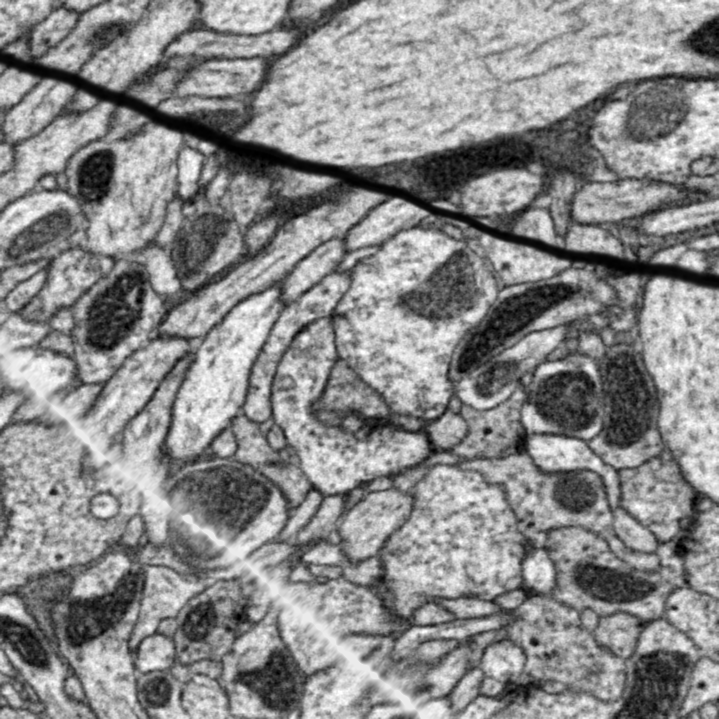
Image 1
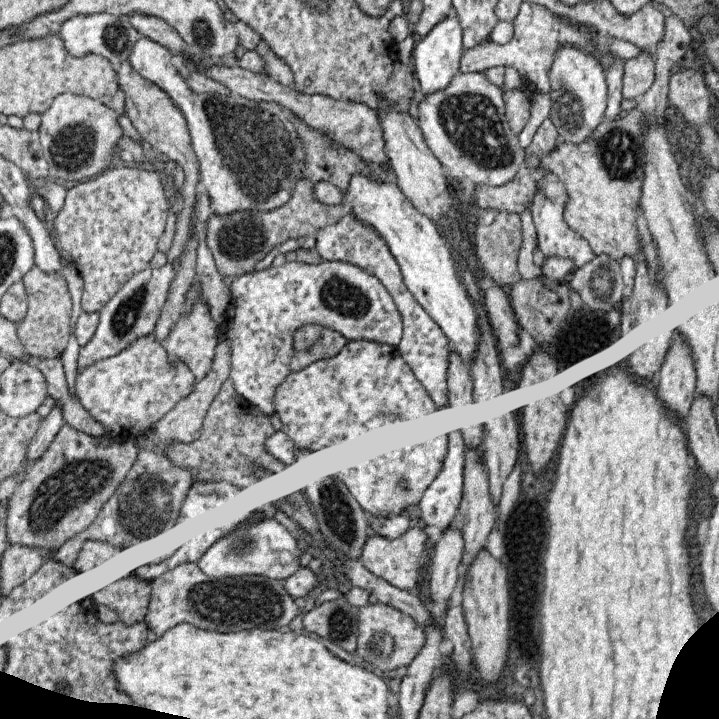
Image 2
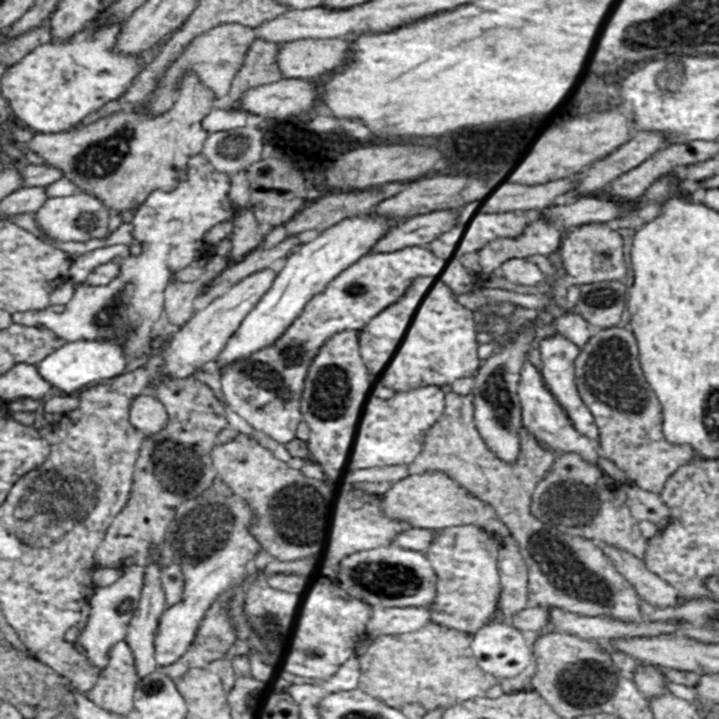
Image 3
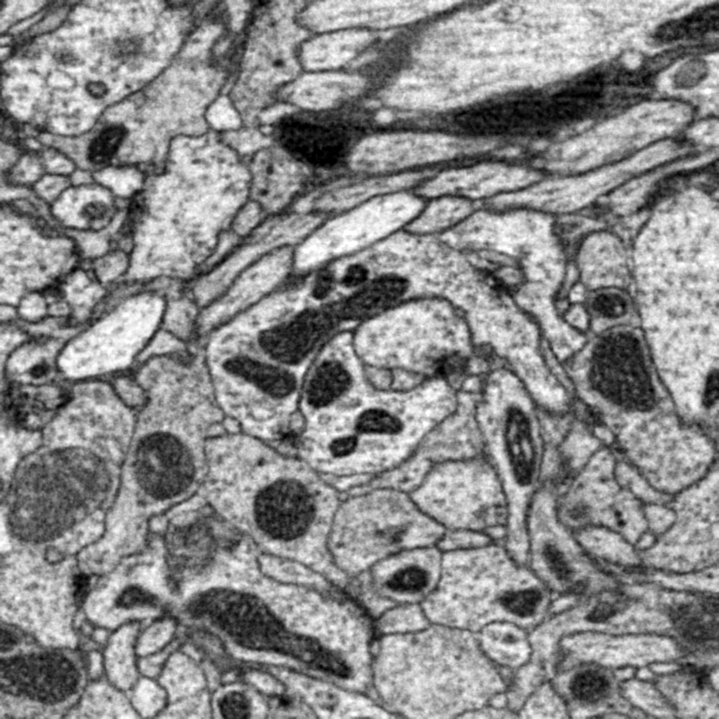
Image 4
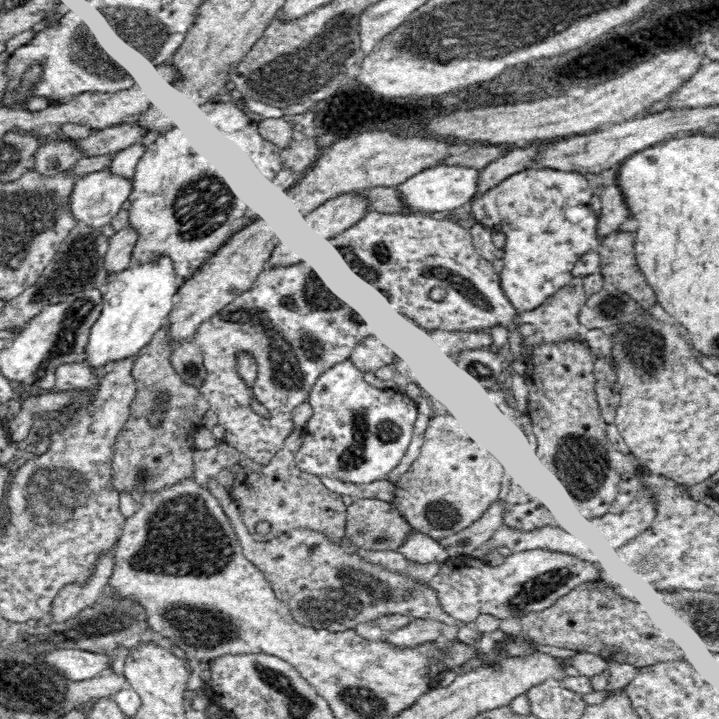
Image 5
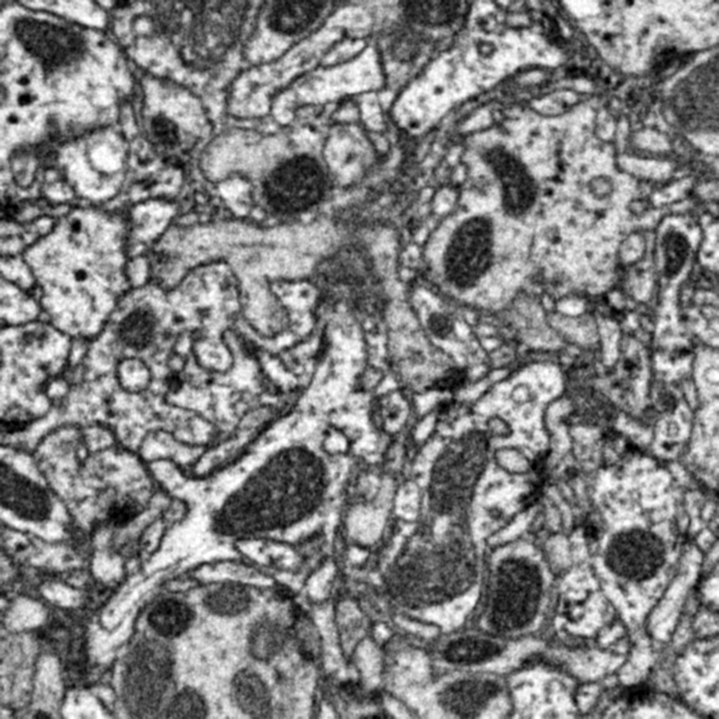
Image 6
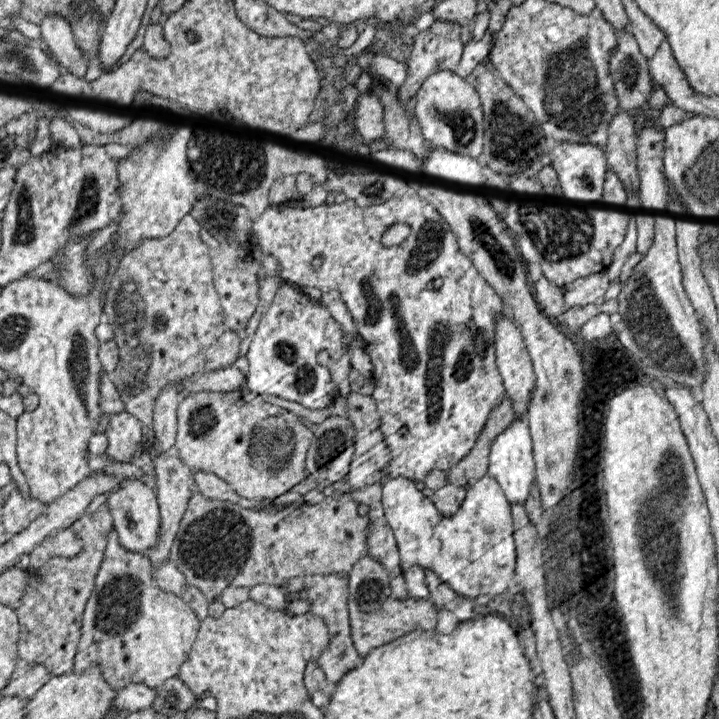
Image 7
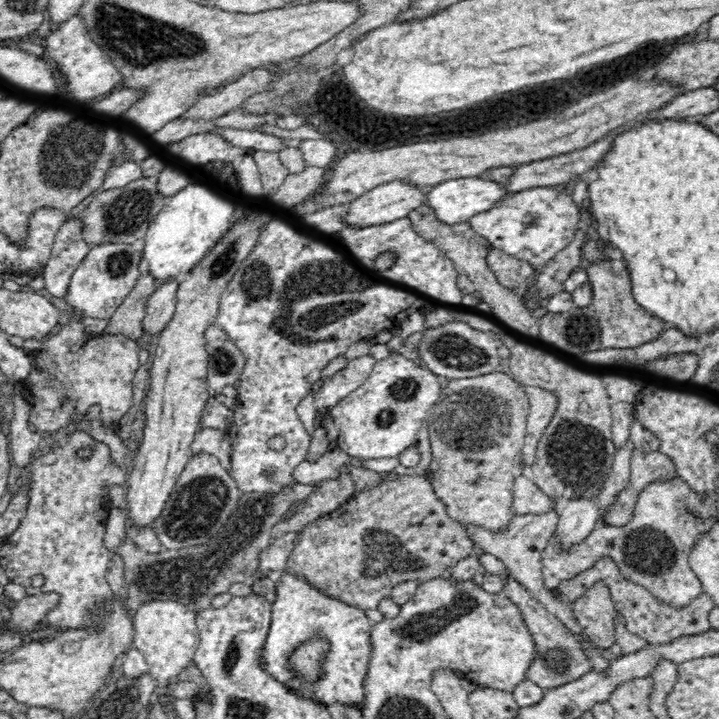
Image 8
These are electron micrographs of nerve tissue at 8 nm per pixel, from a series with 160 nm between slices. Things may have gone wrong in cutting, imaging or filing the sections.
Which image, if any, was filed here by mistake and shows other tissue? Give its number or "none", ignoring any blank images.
6

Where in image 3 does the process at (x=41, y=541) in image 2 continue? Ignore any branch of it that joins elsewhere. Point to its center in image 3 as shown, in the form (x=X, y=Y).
(x=567, y=572)

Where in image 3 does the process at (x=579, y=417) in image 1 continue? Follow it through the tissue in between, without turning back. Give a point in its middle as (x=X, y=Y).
(x=558, y=355)

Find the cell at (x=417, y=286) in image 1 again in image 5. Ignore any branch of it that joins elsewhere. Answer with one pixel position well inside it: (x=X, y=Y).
(x=370, y=356)

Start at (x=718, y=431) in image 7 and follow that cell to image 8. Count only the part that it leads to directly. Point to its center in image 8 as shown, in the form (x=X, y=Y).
(x=174, y=52)

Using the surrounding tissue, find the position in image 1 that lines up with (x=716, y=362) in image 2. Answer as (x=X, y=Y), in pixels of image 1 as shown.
(x=230, y=40)

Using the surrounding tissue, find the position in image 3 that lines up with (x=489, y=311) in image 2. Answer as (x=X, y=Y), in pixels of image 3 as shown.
(x=285, y=250)

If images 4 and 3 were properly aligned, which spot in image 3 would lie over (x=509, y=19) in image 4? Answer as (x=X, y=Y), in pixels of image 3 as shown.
(x=520, y=25)

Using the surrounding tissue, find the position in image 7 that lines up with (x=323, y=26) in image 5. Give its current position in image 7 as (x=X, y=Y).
(x=687, y=345)

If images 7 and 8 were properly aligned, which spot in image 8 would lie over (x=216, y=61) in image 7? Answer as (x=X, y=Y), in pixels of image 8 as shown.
(x=67, y=538)

